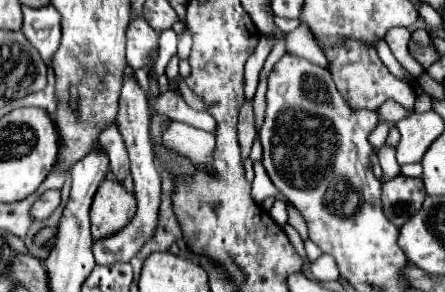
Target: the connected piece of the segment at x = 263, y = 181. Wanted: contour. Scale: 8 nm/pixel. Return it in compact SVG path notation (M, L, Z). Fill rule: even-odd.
M260 160L254 162L254 174L256 174L256 176L254 176L254 182L252 182L252 198L254 198L258 204L266 198L266 194L276 196L276 198L280 198L282 202L288 204L286 196L284 196L280 190L274 188L274 184L272 184L272 180L268 178L268 174L266 174L266 170L264 170L264 166L262 166Z

